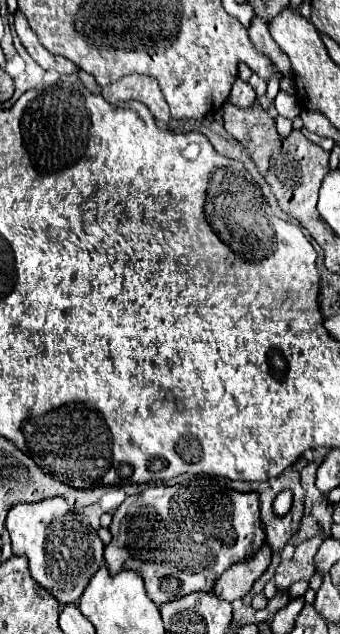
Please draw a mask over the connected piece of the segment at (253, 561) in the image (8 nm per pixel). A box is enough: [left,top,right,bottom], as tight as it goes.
[213,543,271,601]

